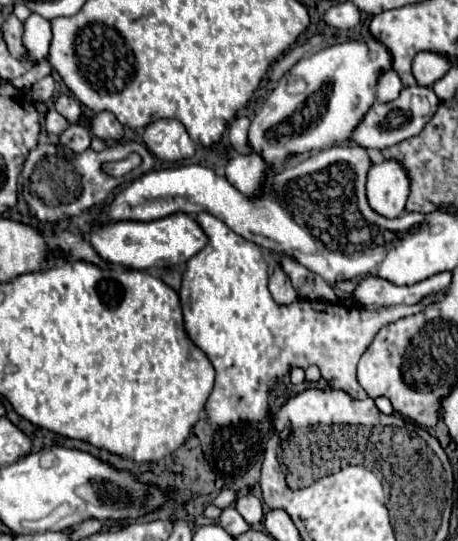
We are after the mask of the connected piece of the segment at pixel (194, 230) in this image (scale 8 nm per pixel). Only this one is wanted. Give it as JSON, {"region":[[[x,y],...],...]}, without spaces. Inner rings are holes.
{"region":[[[174,213],[170,217],[150,223],[118,221],[108,223],[104,227],[94,227],[90,231],[90,245],[104,261],[138,271],[182,265],[188,259],[192,259],[206,245],[206,241],[208,239],[200,229],[200,225],[186,213]]]}

